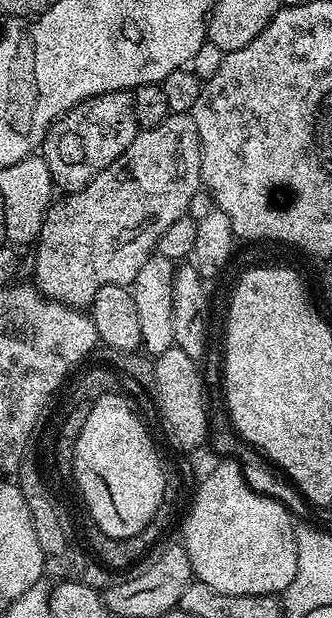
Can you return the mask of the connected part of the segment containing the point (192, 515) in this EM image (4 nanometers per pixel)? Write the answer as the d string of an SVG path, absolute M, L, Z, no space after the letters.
M233 460L219 463L202 483L197 483L198 491L182 522L180 545L188 552L194 578L208 584L208 588L216 588L216 592L224 592L224 596L281 595L296 577L296 522L290 519L291 511L269 493L257 494L246 483L239 463Z

